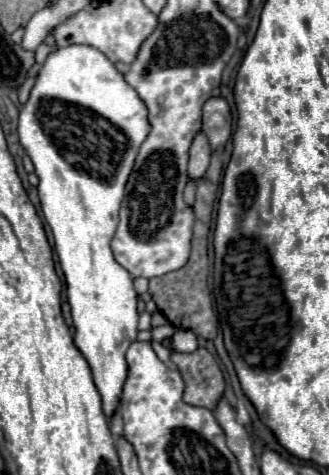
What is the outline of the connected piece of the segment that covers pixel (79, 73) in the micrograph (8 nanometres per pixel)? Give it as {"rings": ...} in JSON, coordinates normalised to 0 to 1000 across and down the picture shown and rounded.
{"rings":[[[216,93],[167,101],[106,164],[82,219],[58,236],[58,299],[82,316],[119,371],[125,442],[155,476],[167,526],[204,594],[204,636],[228,686],[228,728],[277,771],[289,813],[313,842],[313,867],[337,880],[368,855],[368,829],[386,800],[380,741],[416,716],[416,619],[398,577],[356,556],[337,531],[337,501],[362,467],[362,434],[380,413],[380,383],[398,366],[416,316],[453,282],[447,232],[416,194],[374,168],[368,152],[319,114],[283,97]]]}

